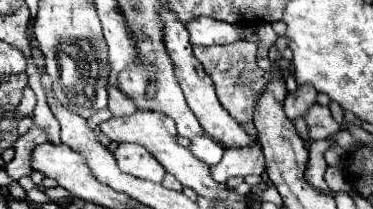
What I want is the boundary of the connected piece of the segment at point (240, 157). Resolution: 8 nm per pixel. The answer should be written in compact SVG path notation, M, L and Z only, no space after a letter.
M251 135L251 139L255 139L251 147L225 149L223 159L211 167L211 175L217 183L225 183L233 175L245 177L245 175L261 175L265 171L261 145L257 143L255 135Z

